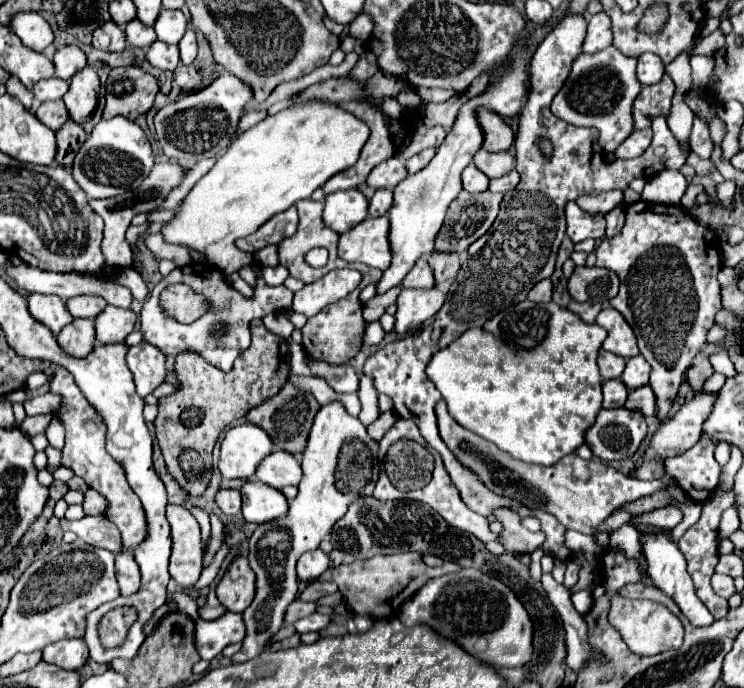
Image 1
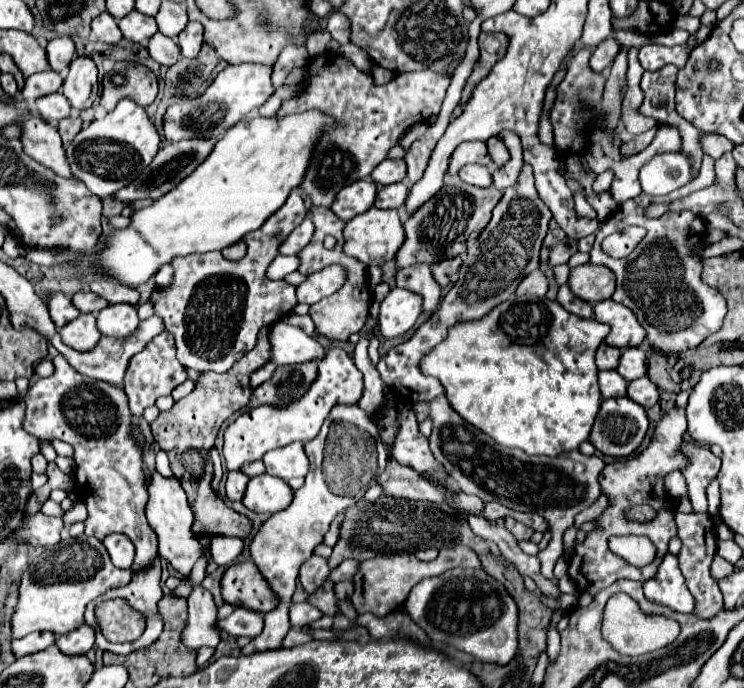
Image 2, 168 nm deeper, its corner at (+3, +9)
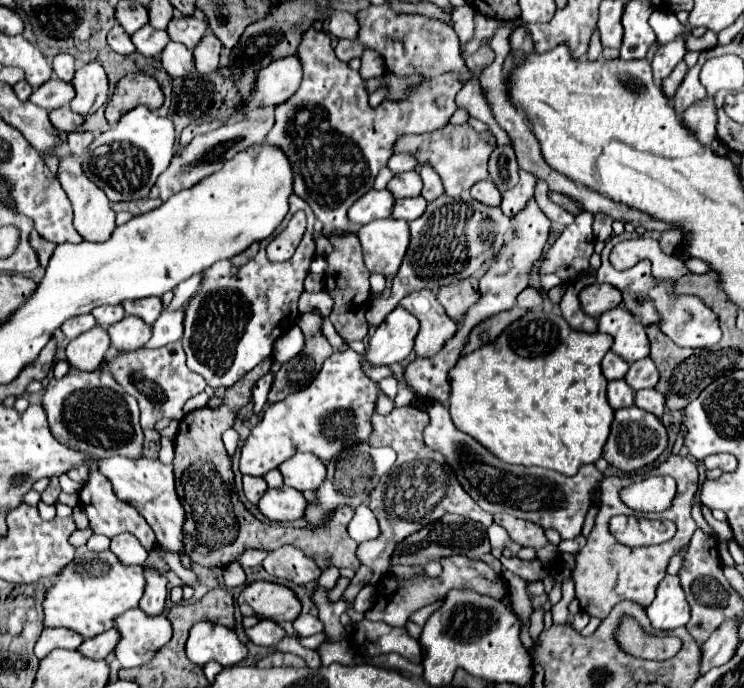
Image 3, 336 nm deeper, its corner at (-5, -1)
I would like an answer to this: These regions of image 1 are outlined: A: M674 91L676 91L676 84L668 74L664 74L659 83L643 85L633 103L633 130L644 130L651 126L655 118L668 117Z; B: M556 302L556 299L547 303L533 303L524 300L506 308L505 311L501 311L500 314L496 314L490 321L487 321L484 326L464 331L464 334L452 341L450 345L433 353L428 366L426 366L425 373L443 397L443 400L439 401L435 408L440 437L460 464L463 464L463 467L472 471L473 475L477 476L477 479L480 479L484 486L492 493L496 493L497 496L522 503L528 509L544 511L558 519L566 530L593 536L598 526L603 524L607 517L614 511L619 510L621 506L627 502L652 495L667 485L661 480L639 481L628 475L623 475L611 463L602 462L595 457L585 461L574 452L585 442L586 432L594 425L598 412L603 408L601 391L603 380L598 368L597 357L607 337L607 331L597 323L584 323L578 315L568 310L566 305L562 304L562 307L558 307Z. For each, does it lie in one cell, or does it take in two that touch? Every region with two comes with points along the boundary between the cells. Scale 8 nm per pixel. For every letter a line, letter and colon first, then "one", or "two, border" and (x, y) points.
A: one
B: two, border (443, 399), (447, 411), (457, 422), (515, 458), (551, 465), (564, 455), (574, 452)

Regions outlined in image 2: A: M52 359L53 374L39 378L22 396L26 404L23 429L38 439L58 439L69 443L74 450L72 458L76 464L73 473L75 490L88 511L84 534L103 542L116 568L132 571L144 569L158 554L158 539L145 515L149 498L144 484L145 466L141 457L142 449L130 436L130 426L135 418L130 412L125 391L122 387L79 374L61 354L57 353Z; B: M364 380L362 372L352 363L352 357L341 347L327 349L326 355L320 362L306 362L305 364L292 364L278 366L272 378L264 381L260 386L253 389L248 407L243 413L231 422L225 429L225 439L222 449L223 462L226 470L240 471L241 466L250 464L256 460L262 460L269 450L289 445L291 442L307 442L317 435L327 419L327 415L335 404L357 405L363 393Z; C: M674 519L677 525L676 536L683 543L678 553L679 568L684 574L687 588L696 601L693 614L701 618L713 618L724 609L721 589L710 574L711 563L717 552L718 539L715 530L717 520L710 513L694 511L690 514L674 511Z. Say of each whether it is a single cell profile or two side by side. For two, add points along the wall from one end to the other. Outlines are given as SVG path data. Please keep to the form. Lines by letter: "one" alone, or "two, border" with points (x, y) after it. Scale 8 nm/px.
A: two, border (102, 541), (109, 533), (123, 533), (133, 544), (135, 550), (132, 568)
B: two, border (318, 362), (316, 377), (299, 398), (285, 406), (264, 404), (248, 407)
C: one

